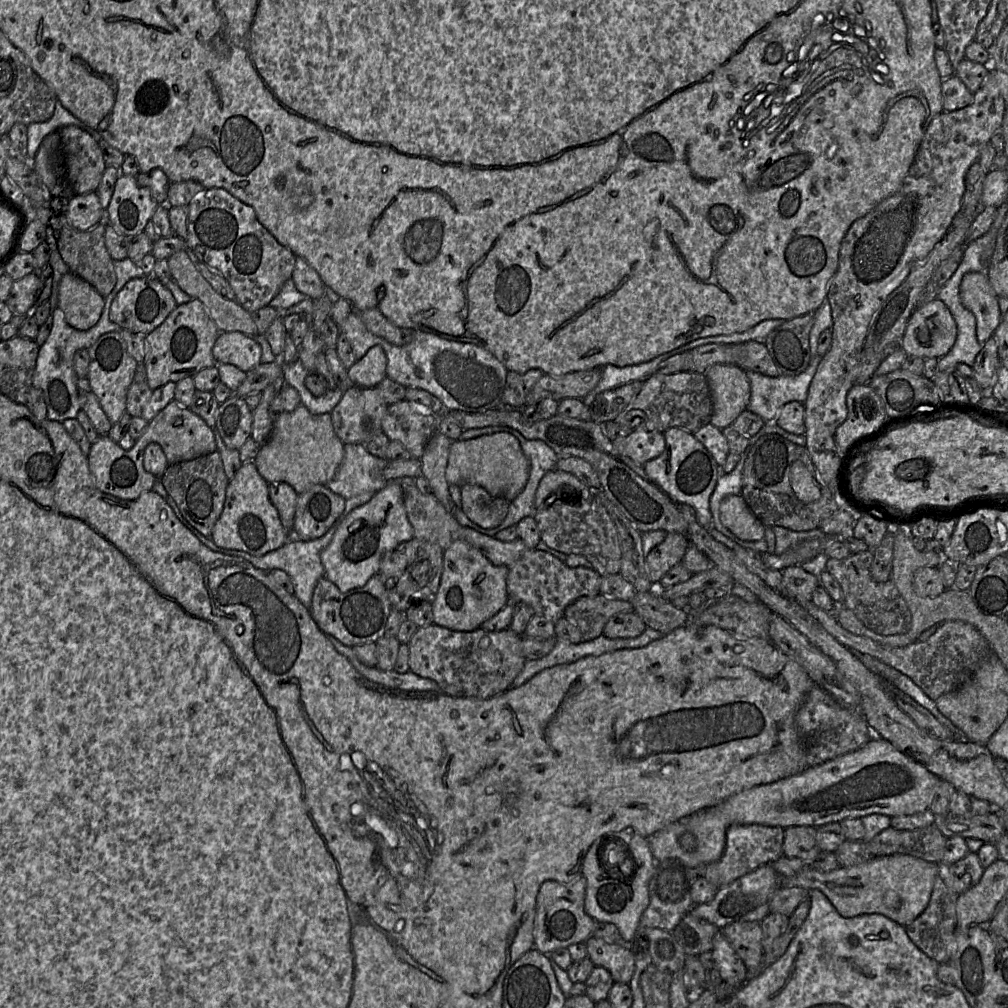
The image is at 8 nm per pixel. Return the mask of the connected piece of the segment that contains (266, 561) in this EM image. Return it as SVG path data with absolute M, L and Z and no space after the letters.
M365 492L353 498L347 499L343 513L335 521L330 530L324 536L311 541L303 541L292 536L283 546L272 550L262 556L254 556L240 550L220 548L214 544L211 538L203 536L196 529L192 529L192 534L196 536L201 543L203 543L206 547L208 547L214 552L225 554L228 556L236 556L243 558L250 562L256 568L261 569L263 571L271 571L275 569L285 571L292 580L294 586L294 595L302 602L302 604L309 608L311 605L313 592L318 581L321 578L325 577L325 569L321 560L321 554L323 550L330 544L339 526L346 519L346 517L354 509L370 501L375 495L375 493L376 492Z

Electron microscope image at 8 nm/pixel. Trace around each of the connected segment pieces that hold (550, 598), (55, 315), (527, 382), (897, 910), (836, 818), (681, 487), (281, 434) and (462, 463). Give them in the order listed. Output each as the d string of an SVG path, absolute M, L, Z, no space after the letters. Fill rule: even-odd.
M529 548L509 567L507 589L510 602L524 602L534 609L535 614L543 615L551 621L556 622L559 618L564 617L564 610L575 600L580 597L596 596L600 594L602 578L603 576L593 568L572 568L548 552Z
M129 258L114 260L116 284L112 292L105 297L105 304L98 322L88 330L77 330L71 327L65 320L63 311L56 307L51 314L51 331L43 345L39 347L36 367L33 373L33 384L40 389L46 406L47 418L63 422L67 419L76 418L81 410L80 396L77 388L77 375L74 371L74 354L79 349L90 348L102 335L109 332L117 332L122 337L121 328L109 318L110 306L119 291L130 280L147 277L143 270L136 266Z
M530 369L524 374L508 371L502 394L502 406L509 409L523 408L528 393L543 375L540 369Z
M892 854L871 858L850 867L823 872L808 865L793 876L781 877L780 886L798 886L823 892L837 912L845 918L862 914L882 914L906 927L928 906L941 864L906 855Z
M875 735L857 750L808 767L796 775L744 790L721 803L666 825L647 839L656 862L677 859L690 868L698 868L720 859L725 849L726 831L731 825L760 824L784 829L793 826L817 828L870 814L890 817L913 815L929 809L939 780L923 764L886 739ZM686 832L695 837L695 848L691 851L680 844L680 838Z
M671 427L664 433L665 450L658 457L643 465L648 478L658 485L671 500L679 505L690 506L696 515L697 522L709 531L712 524L710 497L721 474L711 453L689 431Z
M300 404L292 412L283 411L273 421L271 434L253 462L268 483L285 482L302 494L314 485L327 485L337 473L344 453L344 443L334 431L331 413L312 414Z
M499 432L467 440L452 441L449 447L445 478L452 485L474 484L481 486L492 496L512 502L525 488L529 473L530 463L521 449L520 442L512 434Z

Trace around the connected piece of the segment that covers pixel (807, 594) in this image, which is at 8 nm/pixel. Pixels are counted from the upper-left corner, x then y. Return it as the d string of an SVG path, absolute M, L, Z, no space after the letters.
M800 565L790 566L782 571L781 593L799 605L811 602L813 591L819 586L817 577L805 571Z

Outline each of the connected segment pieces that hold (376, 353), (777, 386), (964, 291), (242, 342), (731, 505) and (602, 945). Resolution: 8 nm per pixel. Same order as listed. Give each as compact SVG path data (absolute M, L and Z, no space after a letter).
M374 346L347 369L352 384L364 388L378 387L386 377L387 356L381 346Z
M811 358L807 369L796 375L769 377L754 371L745 371L750 382L750 400L746 410L759 415L765 422L775 422L781 408L791 402L804 403L810 383L822 359Z
M968 272L963 276L960 300L974 314L977 340L985 344L1002 319L998 296L985 272Z
M222 332L212 355L217 364L231 364L245 373L261 363L262 348L254 337L241 332Z
M729 495L722 499L720 520L741 540L759 541L764 538L766 526L752 513L742 495Z
M593 935L585 941L585 944L588 957L594 966L606 968L614 982L629 984L635 970L635 956L631 949Z

